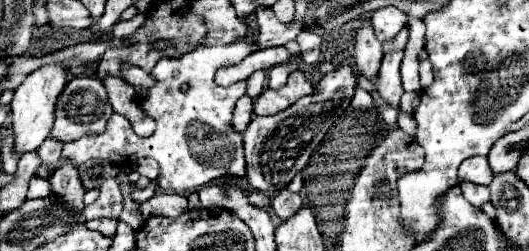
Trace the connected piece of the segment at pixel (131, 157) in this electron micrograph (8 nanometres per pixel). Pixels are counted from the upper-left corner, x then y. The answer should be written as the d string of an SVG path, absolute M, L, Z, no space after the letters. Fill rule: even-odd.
M233 42L233 44L225 44L225 46L211 46L211 48L197 48L191 54L185 54L183 58L177 60L169 60L169 58L161 58L157 62L157 66L153 68L151 76L157 80L155 88L147 88L145 94L141 94L141 108L157 122L157 130L153 132L151 138L141 138L133 132L129 120L121 114L113 114L107 130L99 136L83 136L75 142L67 142L63 148L63 154L59 158L59 162L55 166L39 166L35 176L39 178L51 178L53 172L63 166L65 162L71 162L75 166L91 160L91 158L101 158L101 160L109 160L113 164L119 166L131 166L141 158L155 158L159 162L159 186L165 192L177 192L183 194L187 190L197 190L213 180L219 178L227 178L227 176L237 176L243 178L245 176L245 156L243 156L243 140L241 140L241 132L233 130L231 126L231 116L233 116L233 108L235 102L243 96L243 86L231 86L231 88L221 88L215 86L213 76L219 70L219 66L225 64L239 64L247 54L253 52L253 46L241 42ZM189 84L189 92L181 92L181 86Z

